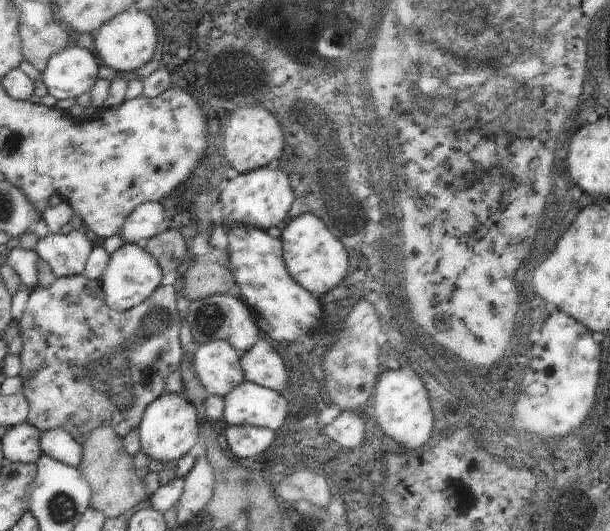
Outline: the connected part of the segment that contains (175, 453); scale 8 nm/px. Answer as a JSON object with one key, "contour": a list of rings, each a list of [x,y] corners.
{"contour":[[[167,394],[159,396],[144,411],[139,424],[139,438],[141,451],[150,459],[155,459],[164,464],[178,461],[197,446],[201,423],[199,411],[192,402],[182,394]]]}

